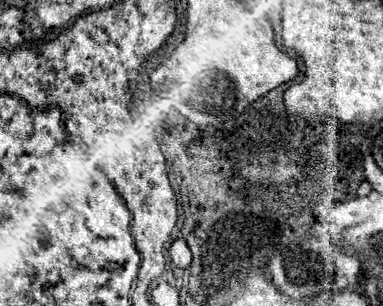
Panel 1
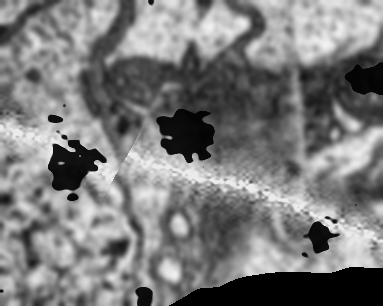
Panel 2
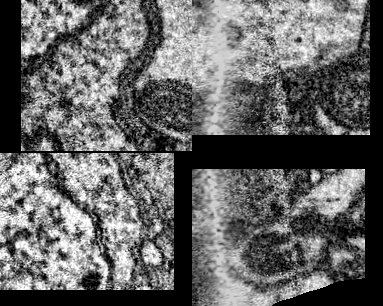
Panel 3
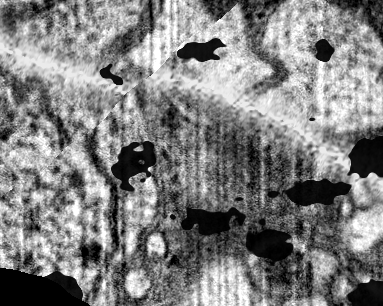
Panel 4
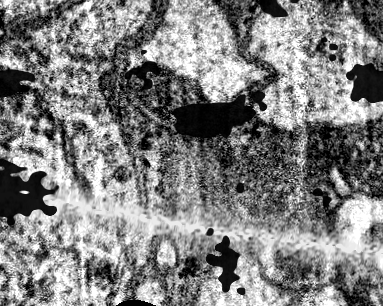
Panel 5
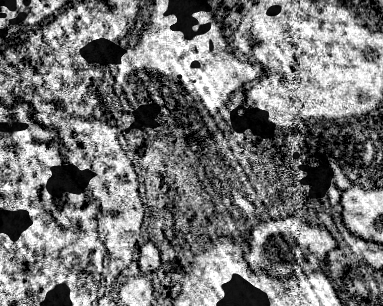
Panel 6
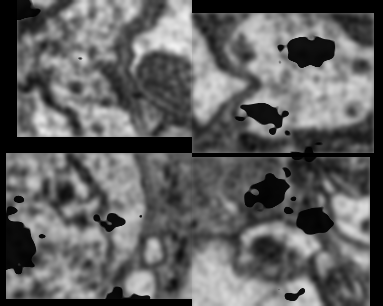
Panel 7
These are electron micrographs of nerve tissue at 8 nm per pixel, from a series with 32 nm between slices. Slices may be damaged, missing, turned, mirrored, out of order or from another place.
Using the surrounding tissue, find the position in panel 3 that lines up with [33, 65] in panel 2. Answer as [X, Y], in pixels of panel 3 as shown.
[65, 93]

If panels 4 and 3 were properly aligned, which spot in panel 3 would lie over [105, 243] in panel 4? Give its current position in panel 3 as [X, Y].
[101, 268]

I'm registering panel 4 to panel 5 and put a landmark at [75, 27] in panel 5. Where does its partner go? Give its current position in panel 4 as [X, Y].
[65, 21]

